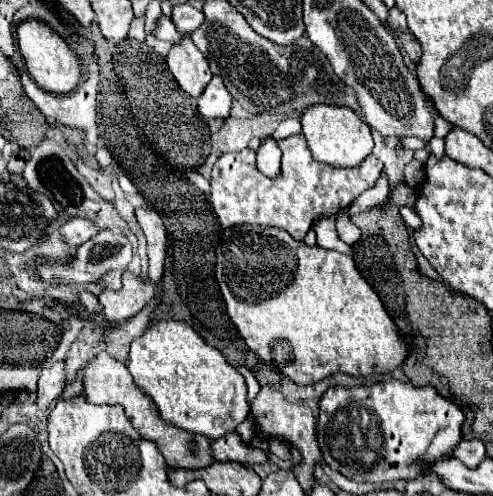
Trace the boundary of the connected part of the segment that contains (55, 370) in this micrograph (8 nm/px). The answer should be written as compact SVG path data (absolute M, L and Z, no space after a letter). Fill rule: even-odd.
M56 362L50 368L44 368L38 380L38 398L36 404L40 408L48 408L64 390L66 374L64 374L64 362Z

